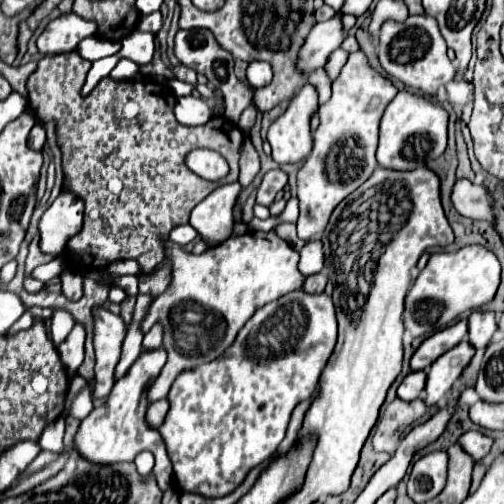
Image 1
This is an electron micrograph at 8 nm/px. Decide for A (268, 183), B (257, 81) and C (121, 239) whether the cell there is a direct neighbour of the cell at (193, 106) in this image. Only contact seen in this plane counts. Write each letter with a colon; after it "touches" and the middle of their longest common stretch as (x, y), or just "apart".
A: apart
B: apart
C: touches (183, 123)

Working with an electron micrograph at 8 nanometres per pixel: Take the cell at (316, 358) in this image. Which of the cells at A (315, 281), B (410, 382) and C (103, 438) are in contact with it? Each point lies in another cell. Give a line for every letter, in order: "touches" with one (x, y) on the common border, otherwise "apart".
A: touches (311, 292)
B: apart
C: touches (168, 455)

